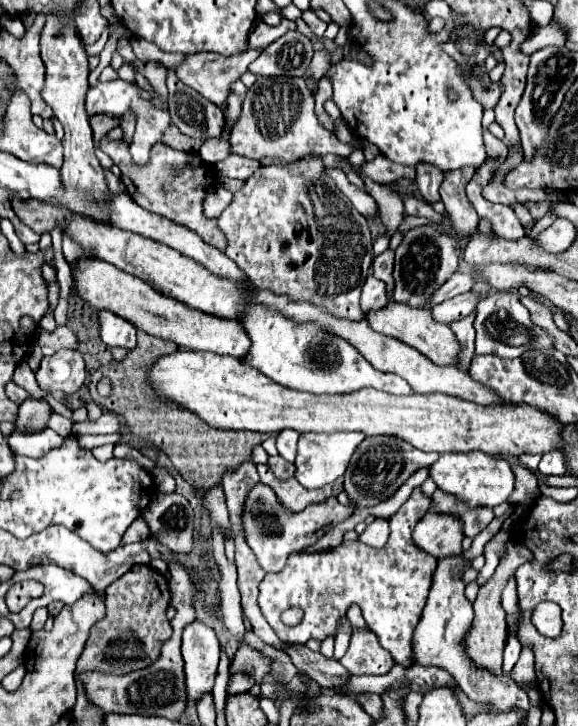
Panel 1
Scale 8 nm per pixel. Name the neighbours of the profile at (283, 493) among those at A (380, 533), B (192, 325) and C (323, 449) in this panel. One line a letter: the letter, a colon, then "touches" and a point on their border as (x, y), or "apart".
A: apart
B: apart
C: touches (315, 488)

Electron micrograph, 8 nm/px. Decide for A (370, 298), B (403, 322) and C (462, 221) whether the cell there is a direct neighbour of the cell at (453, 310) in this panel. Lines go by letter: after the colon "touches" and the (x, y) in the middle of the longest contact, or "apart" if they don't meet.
A: apart
B: touches (434, 318)
C: apart

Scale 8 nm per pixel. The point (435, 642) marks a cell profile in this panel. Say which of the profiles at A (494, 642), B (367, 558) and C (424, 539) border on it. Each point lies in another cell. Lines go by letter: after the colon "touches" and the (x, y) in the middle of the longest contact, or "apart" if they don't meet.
A: touches (468, 655)
B: touches (422, 611)
C: touches (449, 555)

